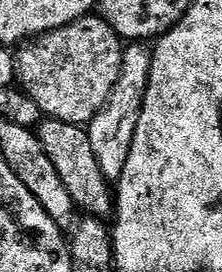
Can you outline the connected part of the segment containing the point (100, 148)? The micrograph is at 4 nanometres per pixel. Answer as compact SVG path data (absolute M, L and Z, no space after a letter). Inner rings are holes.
M131 43L124 48L121 59L121 75L117 75L117 83L101 111L86 126L89 143L93 143L93 152L97 155L97 164L101 167L101 175L112 183L121 179L121 171L125 171L125 162L129 160L129 147L133 147L133 135L137 131L137 119L141 119L141 107L145 103L145 91L149 87L149 71L151 70L152 50L143 43Z

